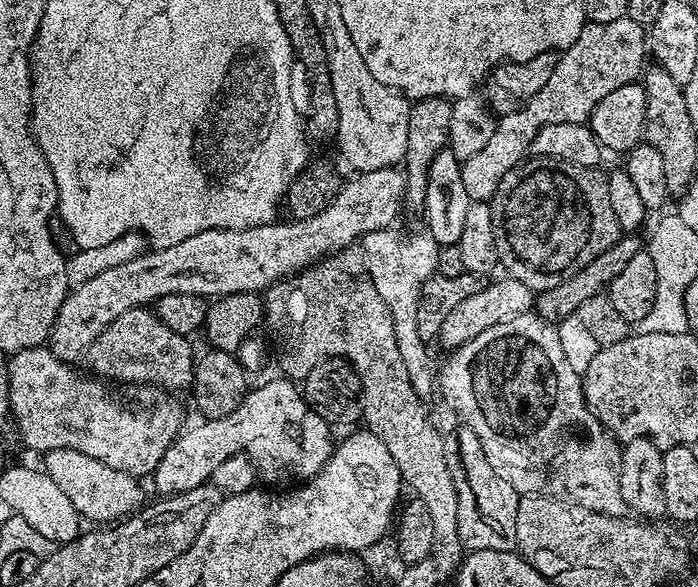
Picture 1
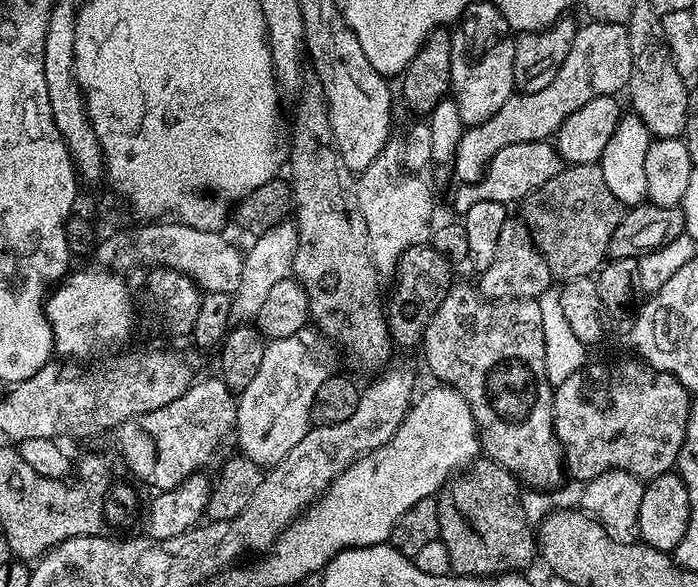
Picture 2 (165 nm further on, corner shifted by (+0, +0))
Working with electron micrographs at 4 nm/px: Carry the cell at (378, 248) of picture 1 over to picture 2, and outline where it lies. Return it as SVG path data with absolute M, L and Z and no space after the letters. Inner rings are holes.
M400 138L389 139L388 144L380 152L378 158L366 166L363 172L359 173L356 181L356 193L358 194L358 206L362 210L362 218L366 218L366 234L368 235L368 249L372 265L376 275L381 278L391 277L395 273L398 262L406 250L412 246L426 244L431 241L434 231L432 224L432 188L420 174L403 174L404 166L404 142Z

